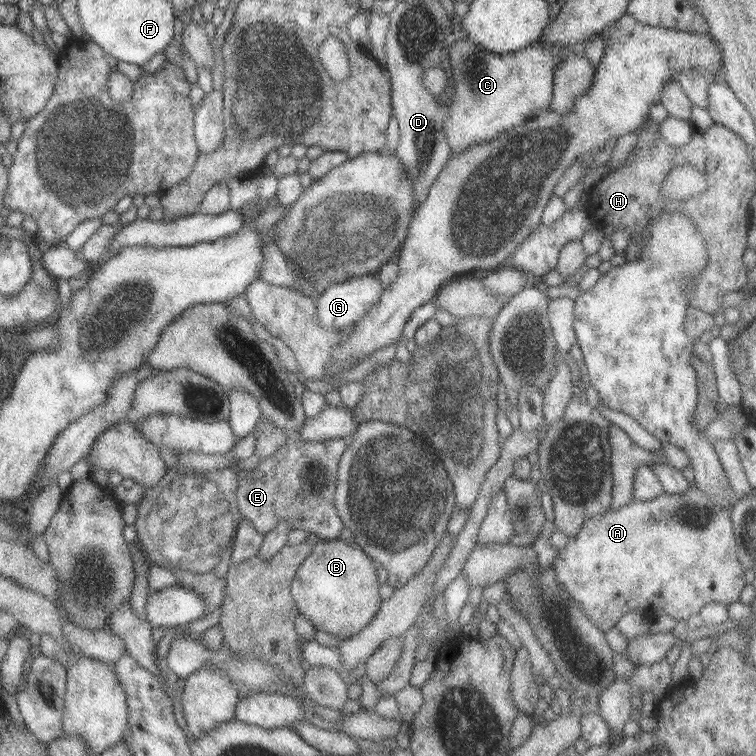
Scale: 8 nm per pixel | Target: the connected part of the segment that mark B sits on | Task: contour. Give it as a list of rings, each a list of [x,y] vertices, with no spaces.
[[[339,539],[316,540],[309,555],[299,564],[289,585],[292,603],[314,630],[333,634],[340,642],[350,638],[371,621],[381,596],[375,570],[377,565],[358,547]]]

